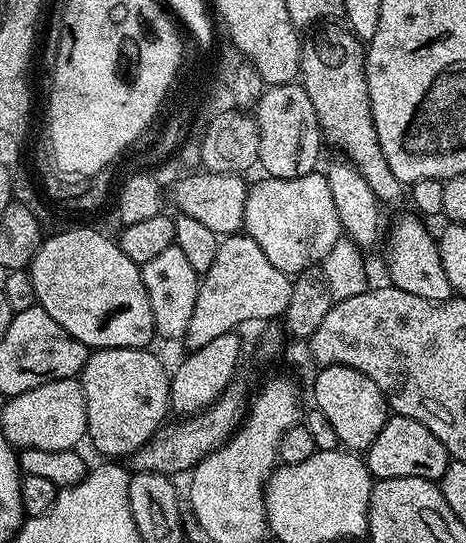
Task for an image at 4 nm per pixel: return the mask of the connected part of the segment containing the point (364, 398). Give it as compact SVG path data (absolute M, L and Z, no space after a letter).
M324 365L318 370L319 374L315 377L315 401L314 408L323 412L325 419L329 419L329 424L333 426L333 431L337 431L337 439L340 446L348 451L365 451L377 439L381 427L387 422L389 416L389 406L386 397L361 371L353 367L344 365Z

